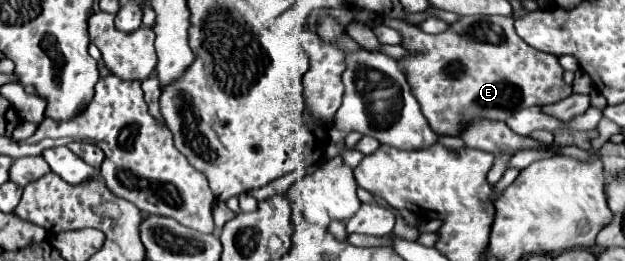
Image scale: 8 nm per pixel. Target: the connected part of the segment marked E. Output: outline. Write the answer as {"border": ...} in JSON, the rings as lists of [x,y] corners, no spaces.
{"border":[[[385,17],[383,23],[397,29],[405,37],[405,41],[401,41],[401,47],[405,47],[409,53],[399,59],[399,65],[407,75],[411,93],[417,97],[421,105],[421,113],[425,115],[425,119],[437,135],[459,137],[461,125],[467,121],[475,121],[477,117],[505,121],[509,119],[509,113],[517,113],[533,105],[557,103],[571,95],[571,87],[563,83],[563,69],[557,63],[557,57],[525,45],[525,41],[521,41],[521,37],[515,33],[513,17],[459,17],[455,23],[449,25],[449,29],[445,29],[445,33],[437,35],[427,35],[421,29],[413,29],[413,25],[405,25],[405,21],[393,21],[393,17]]]}

